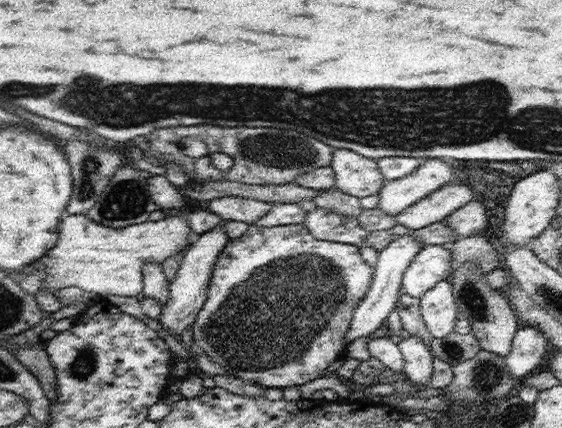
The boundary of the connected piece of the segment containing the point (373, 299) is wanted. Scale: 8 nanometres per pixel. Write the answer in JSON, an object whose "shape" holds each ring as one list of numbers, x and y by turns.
{"shape":[[409,231,407,235,401,238,394,237,390,243,379,252,376,266,373,267,371,286,353,313,353,318,345,337,346,345,349,345,351,341,358,339,358,337,374,333,376,329,387,321,388,316,397,306,399,295,402,293,401,283,404,272,423,247,423,243,421,243,419,239,414,238,413,231]]}

